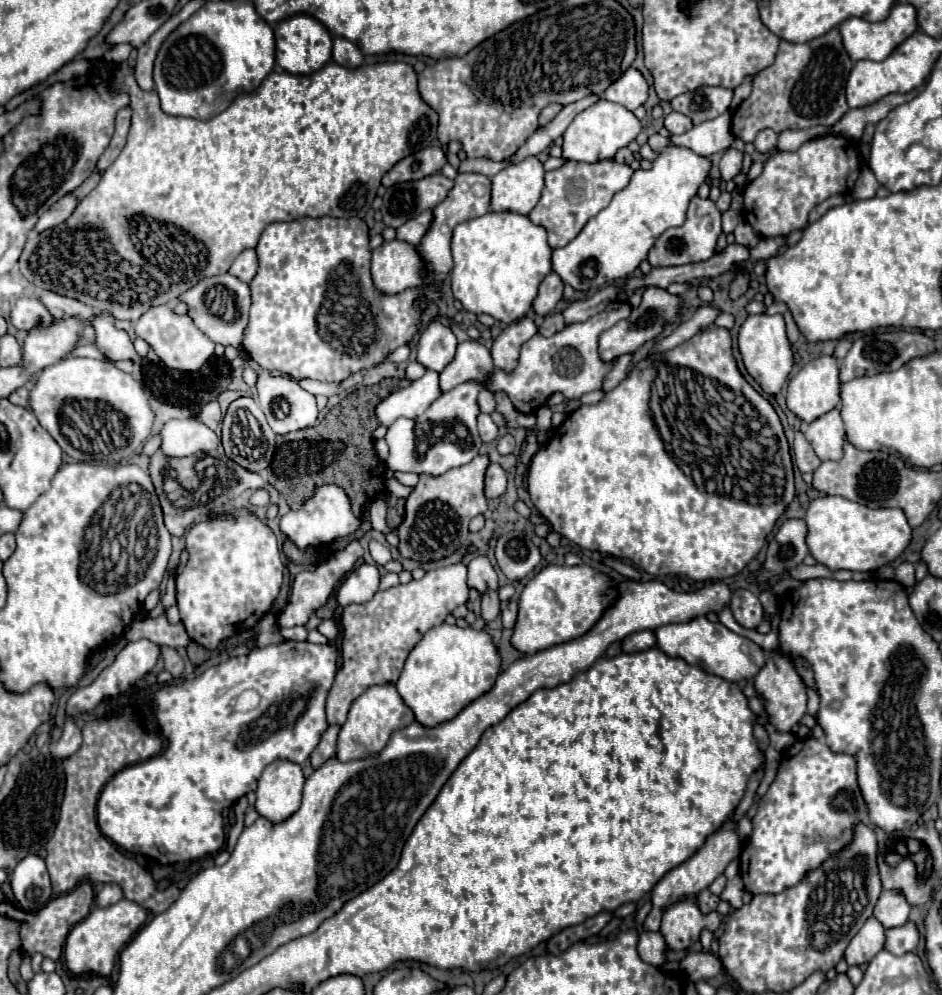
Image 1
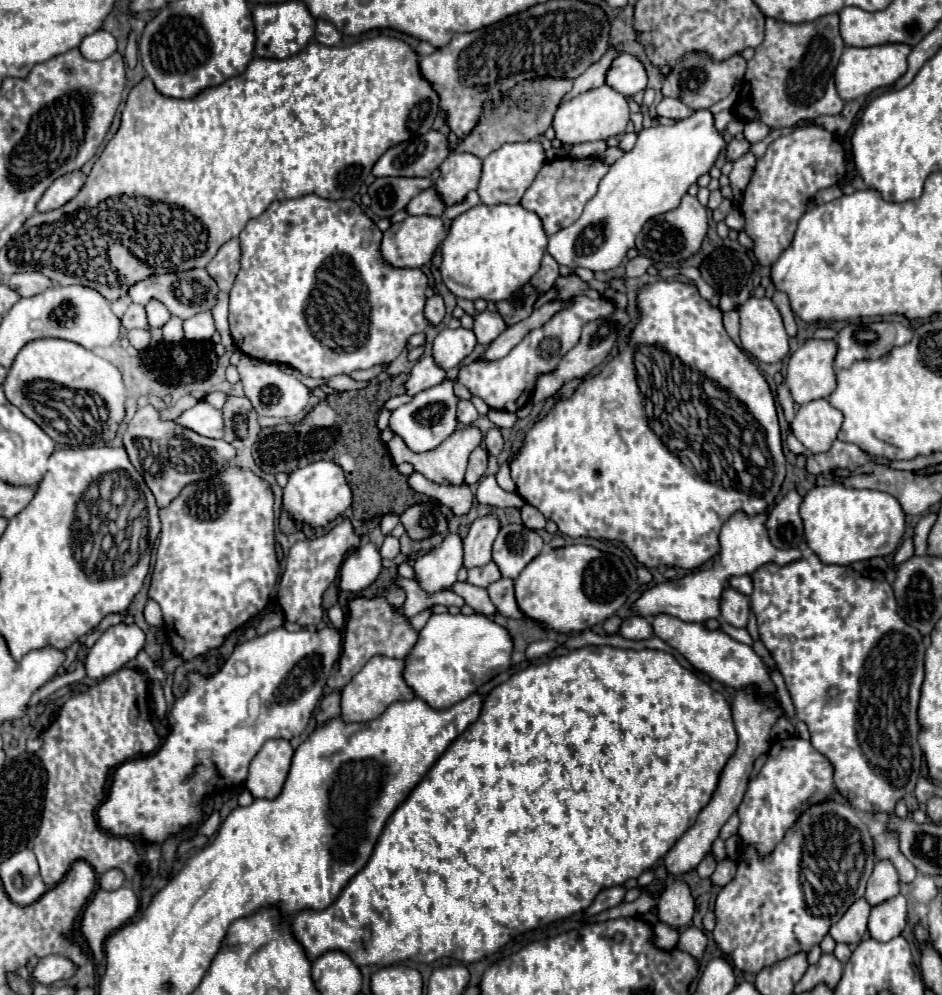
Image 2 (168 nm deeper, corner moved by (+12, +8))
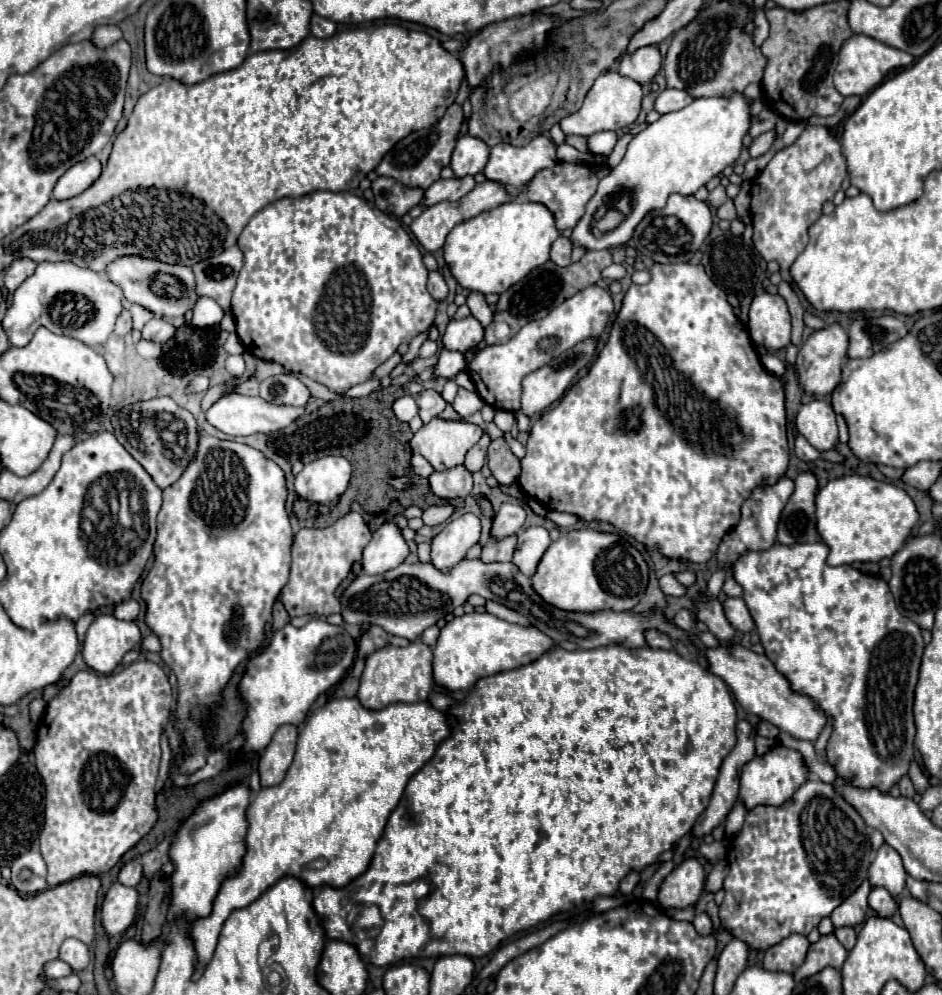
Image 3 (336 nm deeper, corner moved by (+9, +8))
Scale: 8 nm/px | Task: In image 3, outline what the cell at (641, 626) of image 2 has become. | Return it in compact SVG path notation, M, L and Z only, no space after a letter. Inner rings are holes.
M647 630L645 632L645 640L651 648L661 648L661 650L671 650L673 648L673 642L667 634L659 632L659 630Z

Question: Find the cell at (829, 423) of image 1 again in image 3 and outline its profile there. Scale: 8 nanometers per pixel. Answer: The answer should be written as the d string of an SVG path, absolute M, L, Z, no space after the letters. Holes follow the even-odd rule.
M813 400L799 408L797 430L817 450L833 450L837 446L837 420L829 402Z

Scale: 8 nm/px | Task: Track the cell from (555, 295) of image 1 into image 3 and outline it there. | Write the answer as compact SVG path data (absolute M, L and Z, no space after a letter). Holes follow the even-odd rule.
M559 236L551 248L551 260L557 266L569 266L571 264L571 250L573 250L571 240L567 236Z

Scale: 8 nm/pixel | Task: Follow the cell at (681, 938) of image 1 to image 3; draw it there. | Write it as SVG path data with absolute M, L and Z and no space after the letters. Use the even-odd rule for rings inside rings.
M693 858L683 860L659 886L657 902L667 910L687 908L699 900L703 882L705 882L703 866Z

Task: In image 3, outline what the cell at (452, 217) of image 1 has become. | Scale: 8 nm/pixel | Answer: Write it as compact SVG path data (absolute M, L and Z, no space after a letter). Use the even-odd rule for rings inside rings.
M465 134L457 140L457 146L451 158L451 168L457 178L463 178L467 174L475 176L477 172L483 172L487 160L489 160L489 146L483 140L471 134Z

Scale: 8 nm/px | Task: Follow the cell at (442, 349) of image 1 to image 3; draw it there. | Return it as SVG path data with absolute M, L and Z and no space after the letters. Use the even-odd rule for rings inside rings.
M435 270L435 272L429 272L429 282L427 282L427 288L431 292L431 296L435 300L443 300L447 296L447 284L443 280L443 276Z

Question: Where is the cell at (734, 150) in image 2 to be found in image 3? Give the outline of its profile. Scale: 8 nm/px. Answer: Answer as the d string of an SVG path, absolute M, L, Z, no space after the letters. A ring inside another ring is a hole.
M771 130L771 132L765 132L763 136L759 136L759 138L755 138L753 142L751 142L751 146L749 146L749 152L751 152L751 156L753 158L757 158L757 156L763 156L769 148L771 148L771 144L775 142L775 138L777 138L777 132L775 130Z

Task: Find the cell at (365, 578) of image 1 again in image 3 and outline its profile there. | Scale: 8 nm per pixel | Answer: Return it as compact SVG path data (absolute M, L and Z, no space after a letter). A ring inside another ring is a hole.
M385 522L381 528L373 532L371 542L363 552L363 572L367 574L383 574L395 566L399 566L409 554L409 546L401 536L401 528L395 522Z

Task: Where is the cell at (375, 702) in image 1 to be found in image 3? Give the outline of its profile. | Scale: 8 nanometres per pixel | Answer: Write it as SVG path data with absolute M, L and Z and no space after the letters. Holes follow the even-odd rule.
M423 642L409 646L385 646L367 658L357 698L365 708L381 710L395 702L425 702L433 690L433 652Z

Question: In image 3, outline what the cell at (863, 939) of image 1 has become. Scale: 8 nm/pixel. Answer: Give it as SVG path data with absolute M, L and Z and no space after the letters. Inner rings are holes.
M865 880L851 896L847 896L847 900L843 900L843 904L839 904L839 908L835 908L835 912L831 912L831 920L833 926L859 926L865 922L865 912L867 912L867 896L871 892L871 884L869 880Z

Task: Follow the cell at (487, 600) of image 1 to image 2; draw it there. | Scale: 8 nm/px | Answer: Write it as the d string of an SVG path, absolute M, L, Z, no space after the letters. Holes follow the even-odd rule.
M490 562L482 568L472 568L468 572L468 582L474 586L480 586L480 588L488 588L488 584L492 584L496 580L500 580L500 572L494 562Z

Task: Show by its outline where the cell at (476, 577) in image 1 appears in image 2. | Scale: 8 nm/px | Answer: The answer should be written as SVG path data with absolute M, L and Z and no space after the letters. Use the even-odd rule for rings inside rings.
M494 516L478 518L464 538L464 568L482 568L492 560L492 542L500 530L500 522Z

